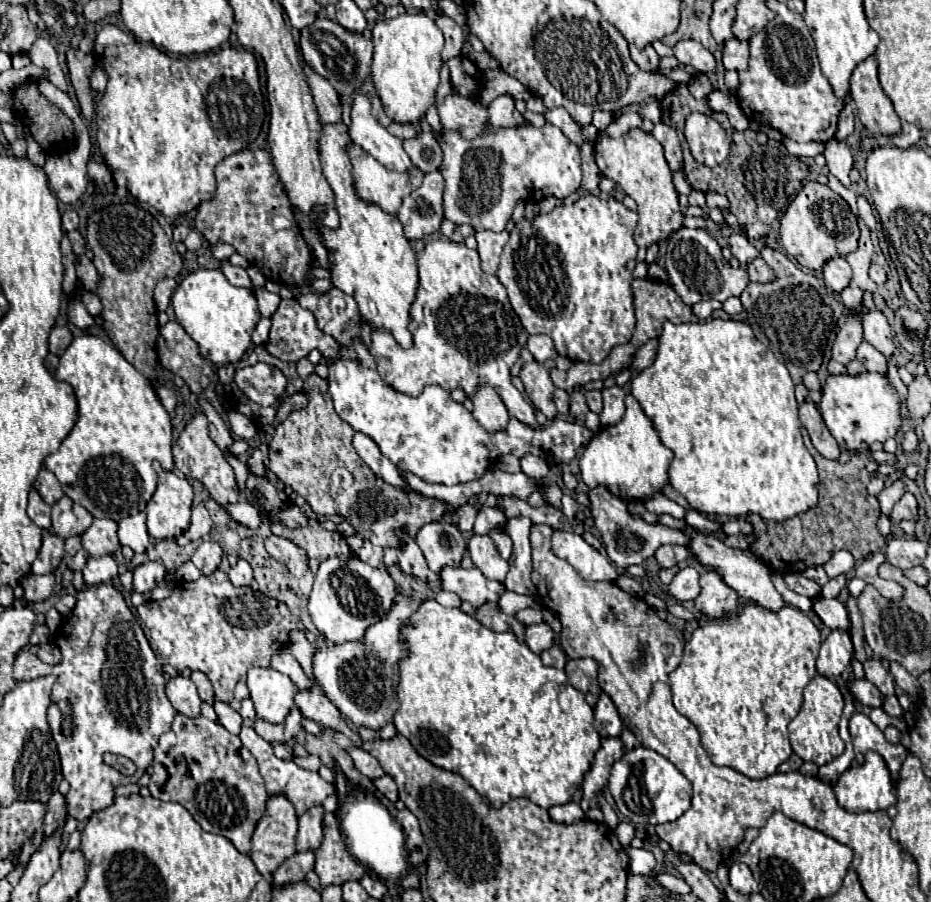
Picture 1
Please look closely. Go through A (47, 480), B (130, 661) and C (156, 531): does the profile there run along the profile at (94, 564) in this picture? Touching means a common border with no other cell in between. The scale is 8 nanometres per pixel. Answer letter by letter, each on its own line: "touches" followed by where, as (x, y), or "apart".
A: apart
B: touches (97, 584)
C: apart

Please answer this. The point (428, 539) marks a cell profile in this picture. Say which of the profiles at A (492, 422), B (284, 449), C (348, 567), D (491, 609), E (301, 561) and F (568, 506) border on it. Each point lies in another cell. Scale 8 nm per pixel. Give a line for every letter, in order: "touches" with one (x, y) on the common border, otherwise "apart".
A: apart
B: touches (426, 524)
C: apart
D: apart
E: apart
F: apart

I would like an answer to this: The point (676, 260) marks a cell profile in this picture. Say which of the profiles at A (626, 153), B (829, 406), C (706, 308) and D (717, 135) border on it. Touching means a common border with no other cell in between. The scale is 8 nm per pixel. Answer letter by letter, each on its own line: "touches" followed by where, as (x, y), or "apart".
A: touches (673, 232)
B: apart
C: touches (711, 298)
D: apart

